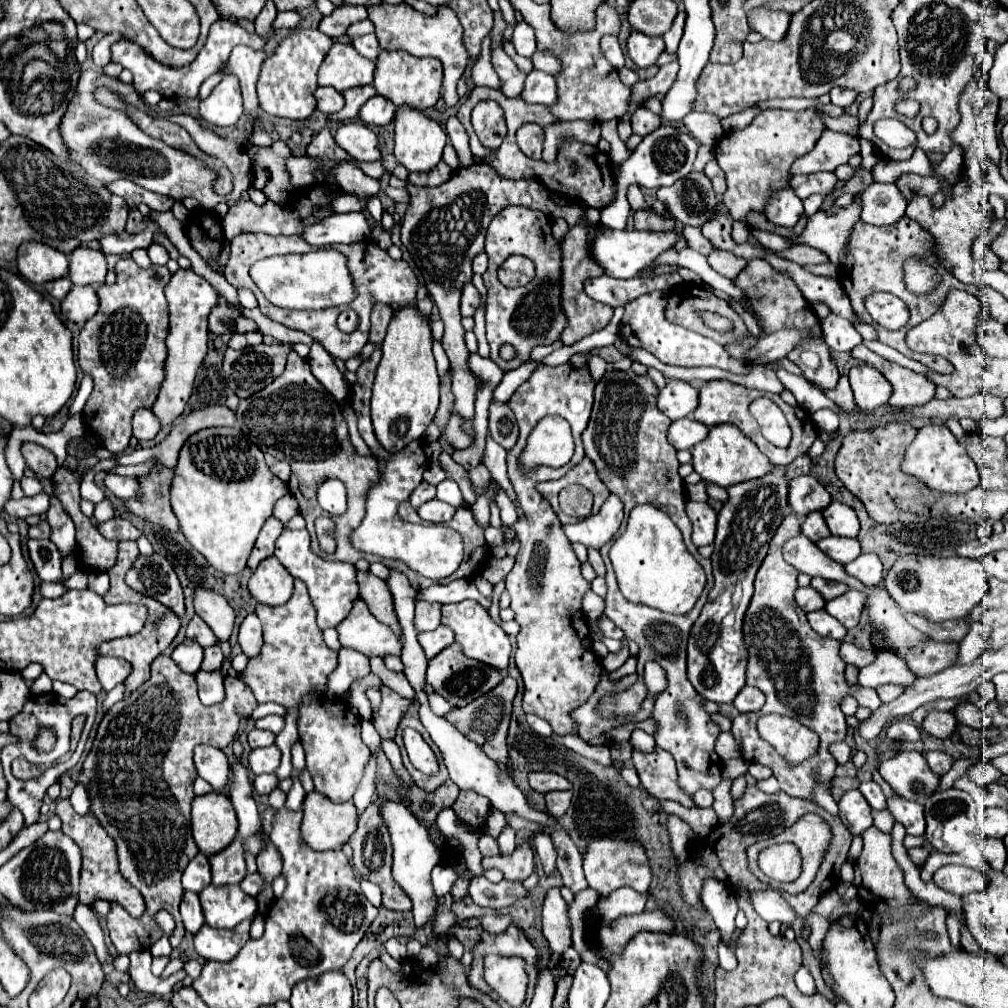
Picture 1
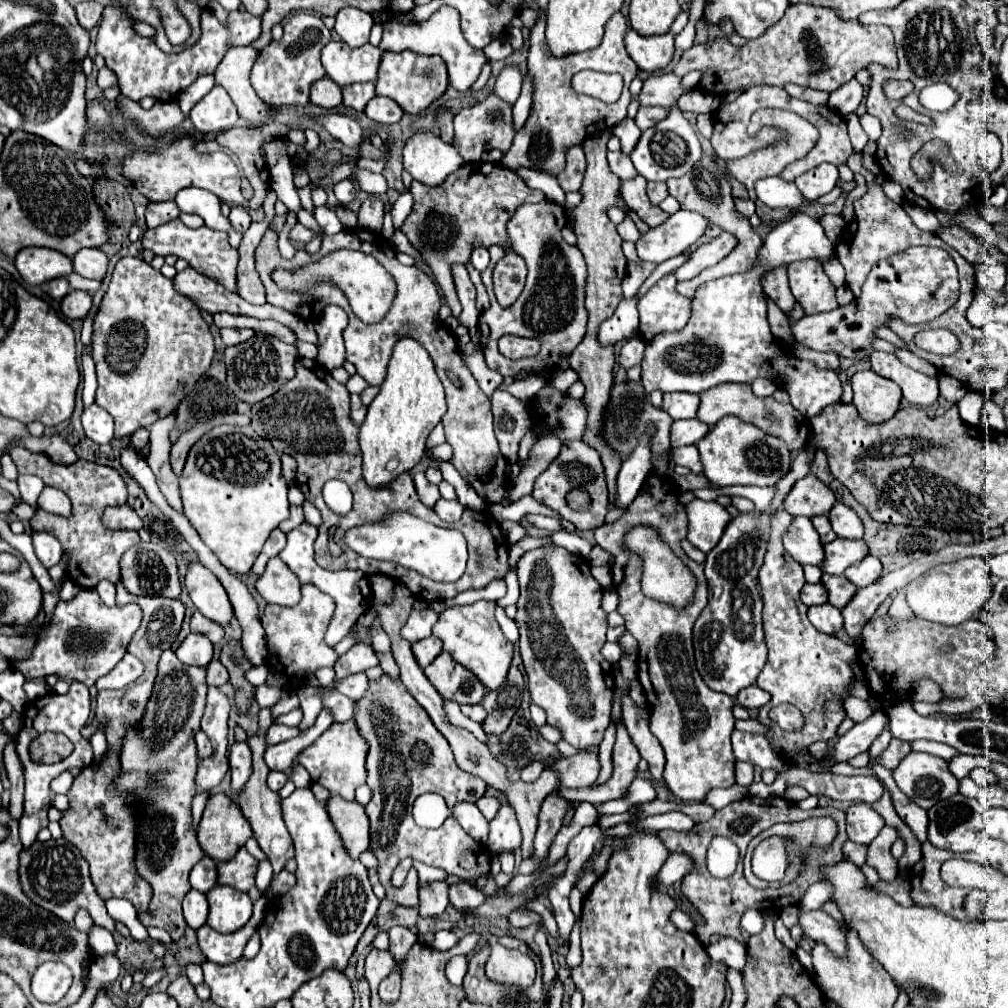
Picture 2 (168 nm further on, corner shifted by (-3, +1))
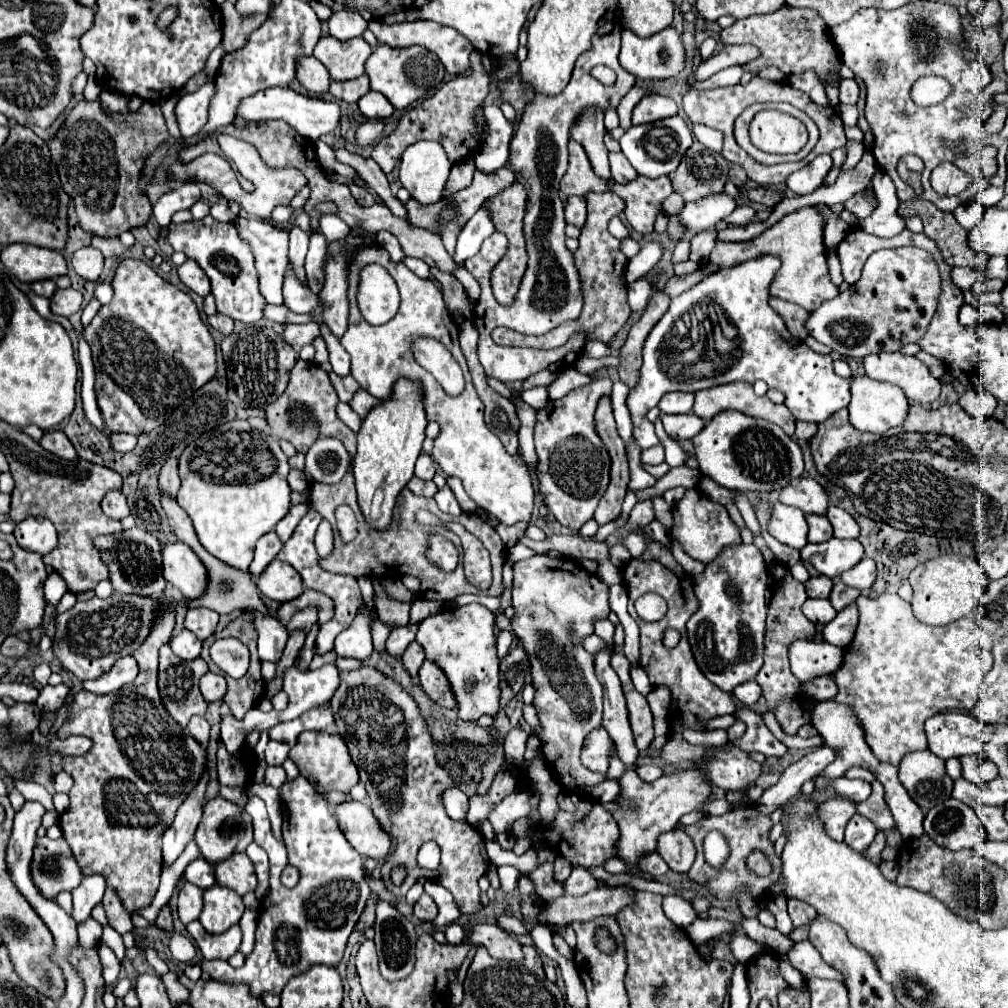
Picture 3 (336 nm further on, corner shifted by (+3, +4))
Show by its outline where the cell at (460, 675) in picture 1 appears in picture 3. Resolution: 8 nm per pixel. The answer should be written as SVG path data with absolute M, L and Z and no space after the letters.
M424 660L422 668L418 672L418 682L430 700L438 702L444 708L456 708L458 706L456 696L454 696L452 686L450 686L450 680L434 662Z

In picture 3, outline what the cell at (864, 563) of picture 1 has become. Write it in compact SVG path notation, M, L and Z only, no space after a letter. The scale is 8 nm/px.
M864 556L856 566L852 566L852 570L842 572L842 576L840 576L840 580L844 584L848 584L852 588L858 588L858 590L870 588L874 578L876 578L876 564L868 556Z

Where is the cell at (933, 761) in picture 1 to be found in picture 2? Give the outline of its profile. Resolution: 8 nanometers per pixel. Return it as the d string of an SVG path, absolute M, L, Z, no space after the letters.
M958 755L958 757L954 757L948 765L950 765L950 771L952 771L958 779L964 779L966 775L970 775L970 769L972 769L972 767L986 767L986 769L990 769L992 761L988 761L986 757Z

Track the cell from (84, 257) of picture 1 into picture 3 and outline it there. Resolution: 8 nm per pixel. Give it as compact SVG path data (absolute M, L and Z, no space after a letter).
M92 246L80 248L72 254L72 268L84 280L98 280L102 266L104 266L104 256L100 250L96 250Z

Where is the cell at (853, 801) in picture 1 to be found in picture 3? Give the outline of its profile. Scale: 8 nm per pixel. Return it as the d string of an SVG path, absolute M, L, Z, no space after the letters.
M854 814L850 818L850 822L846 824L846 844L856 850L856 852L862 852L868 848L868 844L874 840L876 836L876 826L868 820L868 818L862 818L860 814Z

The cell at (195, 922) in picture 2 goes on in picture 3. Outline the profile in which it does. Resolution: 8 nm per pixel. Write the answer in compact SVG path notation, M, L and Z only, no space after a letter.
M186 882L178 894L178 916L182 924L198 920L200 912L202 912L202 890Z

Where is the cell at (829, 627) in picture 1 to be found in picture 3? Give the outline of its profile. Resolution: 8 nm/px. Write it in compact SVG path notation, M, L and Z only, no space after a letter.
M808 598L802 606L802 612L816 626L824 626L824 624L832 622L832 618L836 616L836 610L832 608L832 604L828 600L810 600Z

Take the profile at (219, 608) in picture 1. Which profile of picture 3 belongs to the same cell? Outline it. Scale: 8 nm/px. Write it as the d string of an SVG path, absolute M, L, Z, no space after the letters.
M182 542L162 544L162 574L176 586L188 600L196 600L208 588L206 566L194 554L194 550Z

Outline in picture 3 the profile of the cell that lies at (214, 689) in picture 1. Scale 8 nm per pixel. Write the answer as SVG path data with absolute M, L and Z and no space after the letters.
M208 768L202 772L202 778L194 786L194 790L178 806L172 826L162 836L164 866L172 864L180 856L184 846L194 838L196 826L198 826L198 822L202 818L202 802L204 802L206 786L208 786Z

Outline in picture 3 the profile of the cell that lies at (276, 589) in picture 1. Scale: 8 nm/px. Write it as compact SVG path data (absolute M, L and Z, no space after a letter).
M274 558L266 570L258 576L256 580L258 590L276 602L288 602L292 598L298 598L302 594L302 578L298 578L298 572L288 564L278 558Z

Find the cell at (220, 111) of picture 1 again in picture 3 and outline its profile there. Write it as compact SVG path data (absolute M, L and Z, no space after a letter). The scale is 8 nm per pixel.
M206 82L192 94L184 94L176 104L176 118L180 124L180 132L186 140L198 136L198 132L208 122L210 100L214 96L214 82Z

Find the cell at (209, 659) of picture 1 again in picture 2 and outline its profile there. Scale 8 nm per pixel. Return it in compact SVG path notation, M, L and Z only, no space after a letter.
M212 659L208 665L208 677L206 683L210 687L222 687L224 683L228 683L228 671L224 669L224 665L218 659Z

